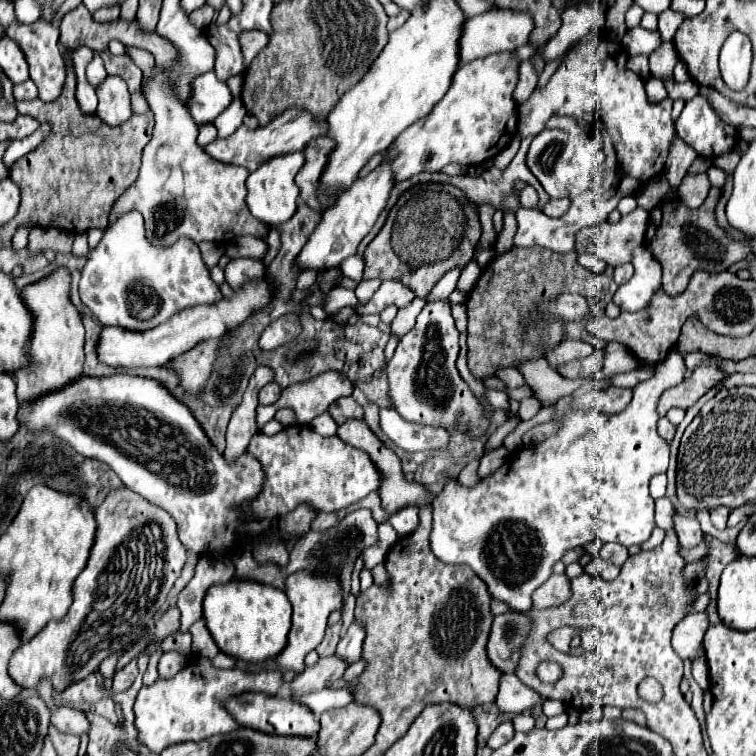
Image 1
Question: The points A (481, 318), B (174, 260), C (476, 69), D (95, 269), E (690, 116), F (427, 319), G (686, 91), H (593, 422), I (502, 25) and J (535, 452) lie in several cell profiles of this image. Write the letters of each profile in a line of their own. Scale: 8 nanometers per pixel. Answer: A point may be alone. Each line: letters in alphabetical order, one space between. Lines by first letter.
A
B D
C
E
F
G
H J
I

